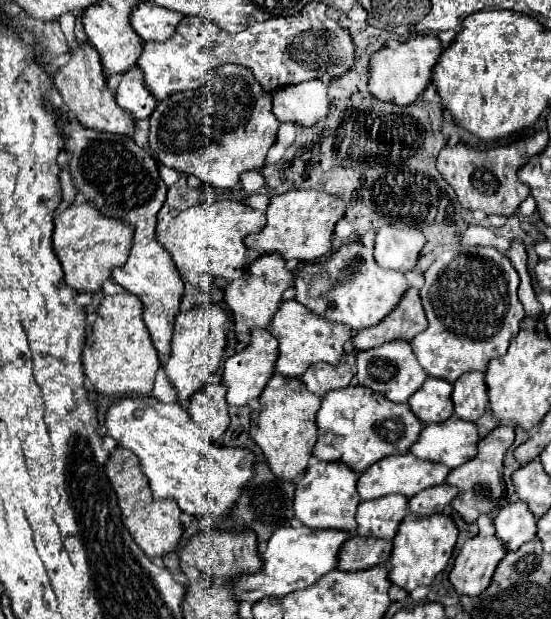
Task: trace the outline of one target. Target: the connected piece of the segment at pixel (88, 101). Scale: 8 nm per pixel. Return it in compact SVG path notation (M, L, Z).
M75 43L69 49L69 61L63 67L59 67L55 73L55 87L63 97L63 109L73 113L81 125L91 127L95 131L111 131L111 133L119 133L119 135L131 133L135 121L131 119L131 115L127 111L119 109L119 105L115 103L115 97L109 91L107 81L105 81L99 53L95 51L93 45Z

